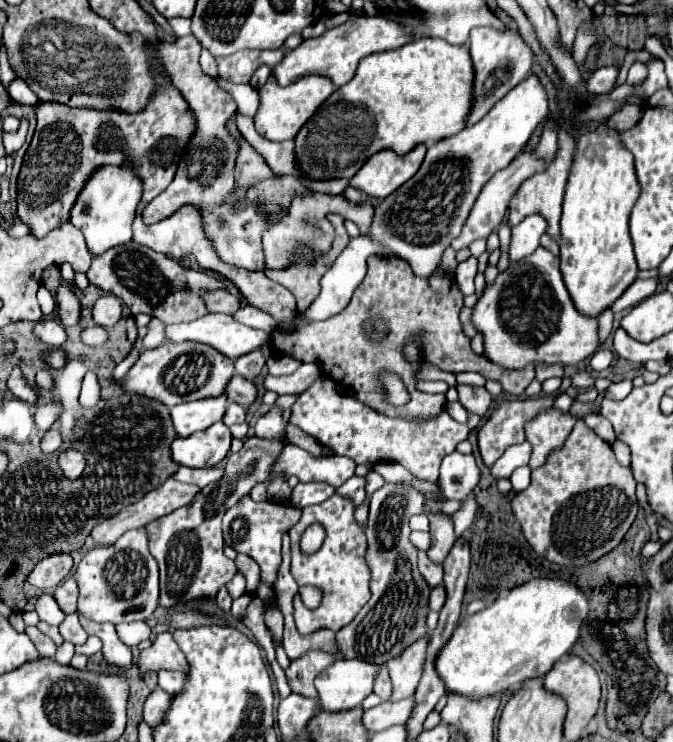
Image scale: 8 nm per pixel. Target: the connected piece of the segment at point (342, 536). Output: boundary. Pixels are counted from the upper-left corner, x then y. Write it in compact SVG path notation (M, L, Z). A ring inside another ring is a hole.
M334 494L322 504L316 506L306 506L302 510L300 522L290 530L290 540L292 540L292 576L298 586L318 586L324 592L324 600L320 608L308 610L302 604L300 594L294 596L294 618L296 618L296 628L300 634L310 634L322 626L330 630L340 630L342 626L350 624L358 610L370 600L370 588L368 588L368 566L364 562L364 552L366 552L366 536L364 528L360 528L354 522L354 504L348 498L342 498ZM314 522L320 522L326 528L326 540L322 548L312 554L304 556L298 548L300 534Z

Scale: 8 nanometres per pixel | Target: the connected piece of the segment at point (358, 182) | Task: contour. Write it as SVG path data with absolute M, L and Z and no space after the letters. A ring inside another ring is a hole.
M418 144L404 156L396 154L394 150L382 150L366 160L366 166L358 170L350 184L374 198L386 198L418 172L424 154L424 144Z

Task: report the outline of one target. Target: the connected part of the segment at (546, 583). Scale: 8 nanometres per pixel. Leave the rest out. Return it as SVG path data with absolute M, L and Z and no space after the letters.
M532 578L510 592L498 596L492 606L464 618L450 642L436 658L436 670L442 676L448 692L466 696L490 696L510 688L518 688L526 678L544 676L554 662L558 662L576 644L582 632L582 624L590 612L590 596L576 584L560 578Z

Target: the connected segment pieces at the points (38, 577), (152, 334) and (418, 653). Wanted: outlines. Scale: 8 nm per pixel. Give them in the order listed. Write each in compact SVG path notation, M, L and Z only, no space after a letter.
M54 554L36 564L32 574L28 576L28 582L36 588L50 590L50 588L56 588L70 570L72 570L72 556L70 554Z
M150 318L148 322L148 334L144 336L144 348L142 350L148 350L148 348L156 348L164 342L164 324L156 318Z
M430 634L418 638L412 646L408 646L402 654L390 658L386 662L392 678L392 698L390 700L402 700L414 694L418 680L422 676L422 666L426 662L426 648L430 642Z

